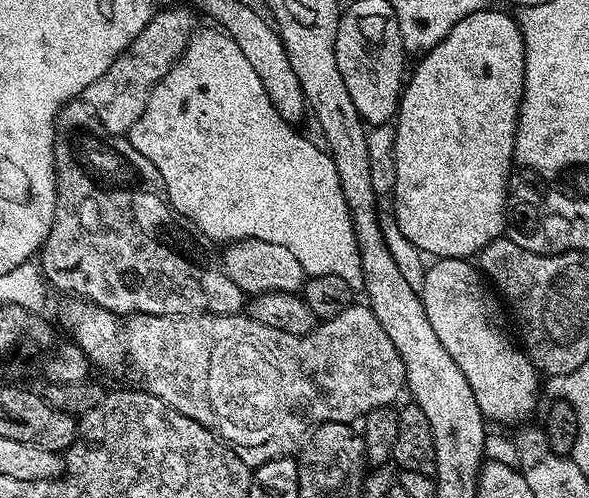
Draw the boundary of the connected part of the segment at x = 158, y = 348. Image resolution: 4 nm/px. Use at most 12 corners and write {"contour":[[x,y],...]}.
{"contour":[[364,303],[301,337],[126,321],[139,384],[249,463],[406,389]]}

